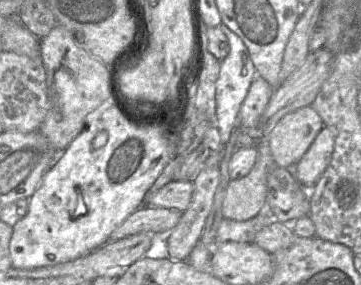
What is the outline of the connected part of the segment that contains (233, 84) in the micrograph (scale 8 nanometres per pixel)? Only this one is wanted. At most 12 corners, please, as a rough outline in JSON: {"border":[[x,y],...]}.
{"border":[[225,24],[230,45],[216,81],[216,126],[223,144],[257,70]]}

